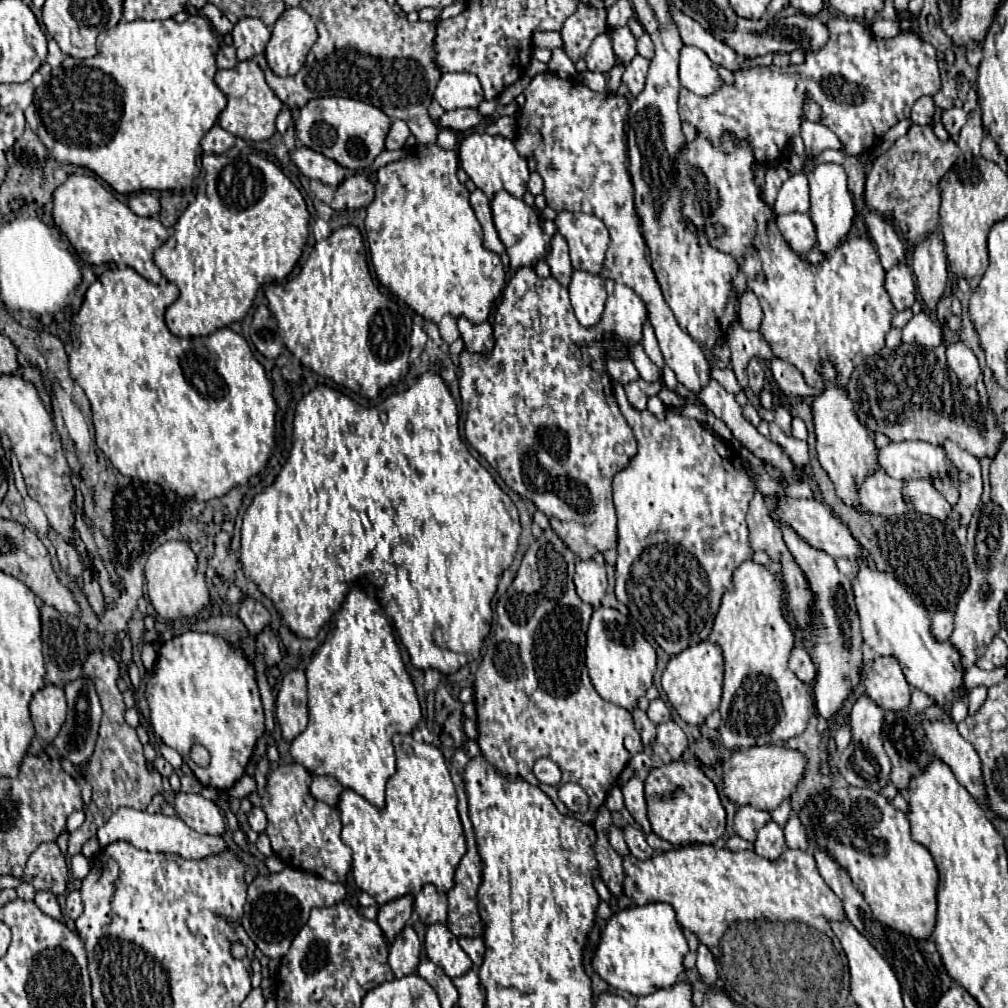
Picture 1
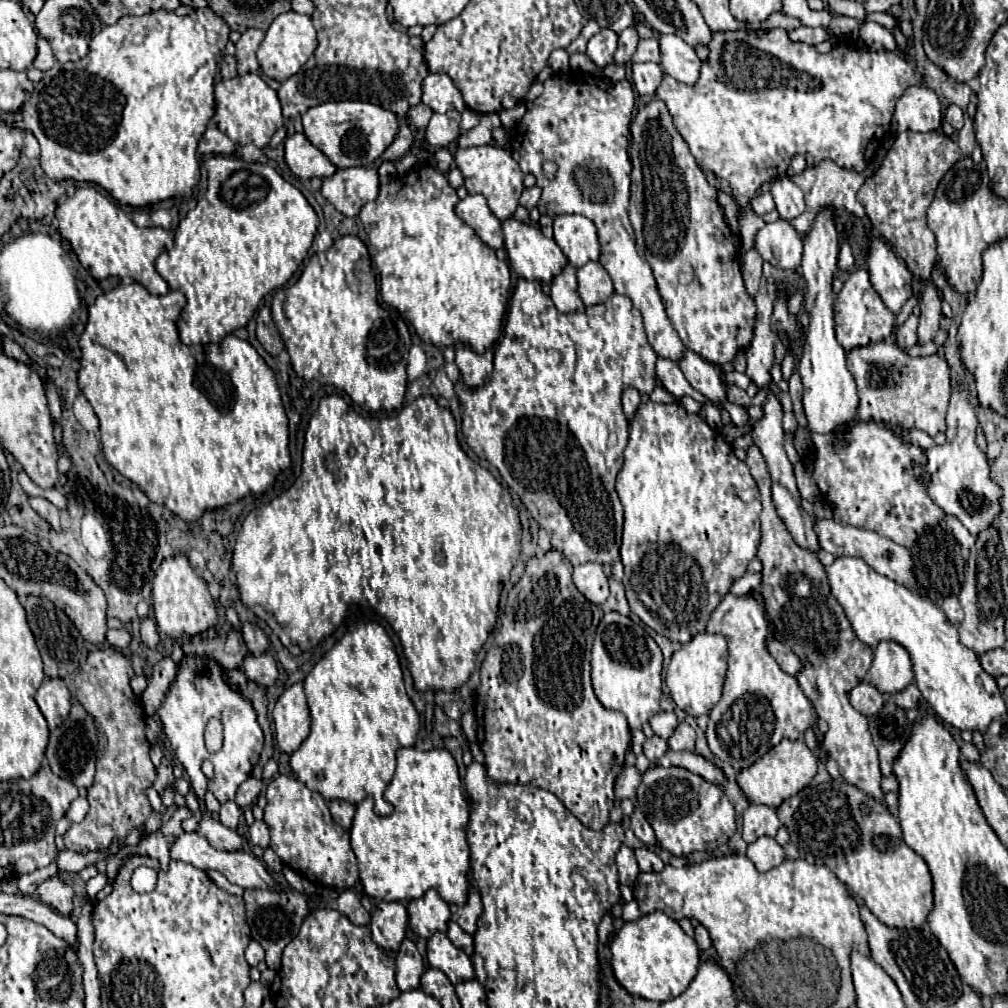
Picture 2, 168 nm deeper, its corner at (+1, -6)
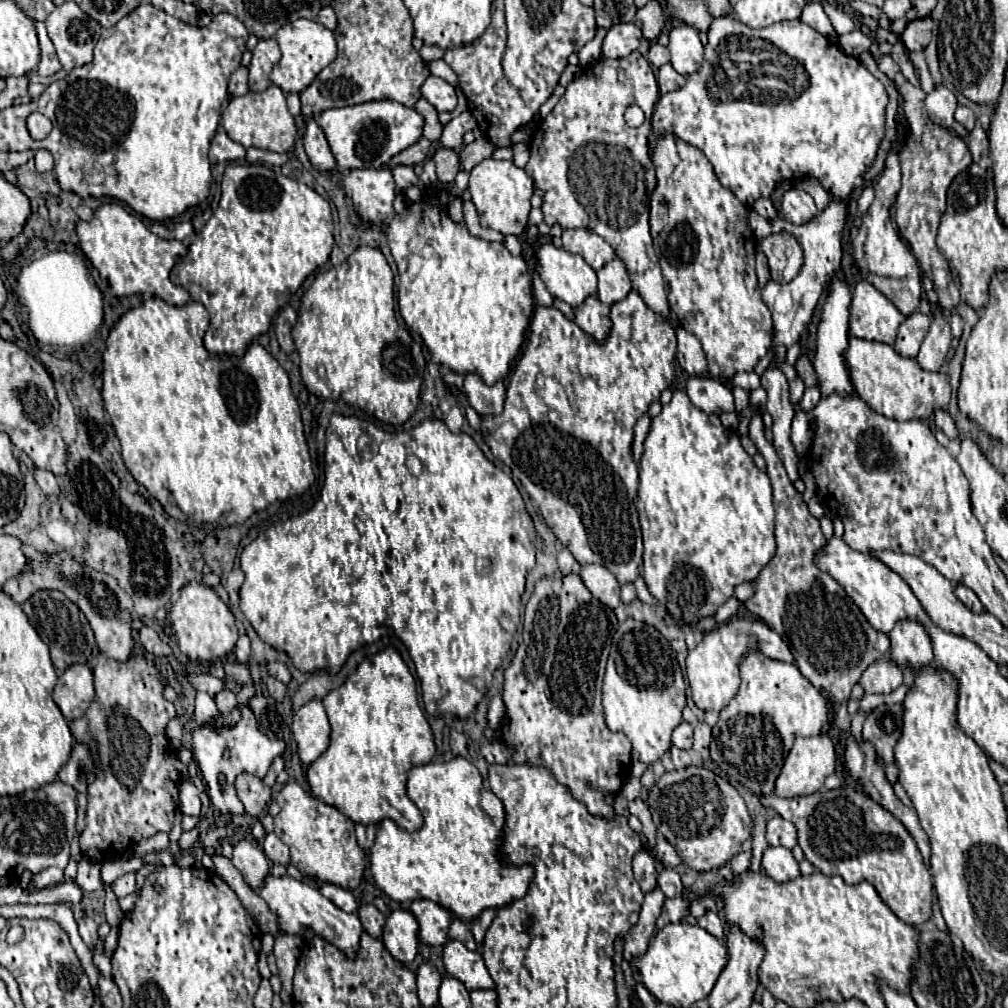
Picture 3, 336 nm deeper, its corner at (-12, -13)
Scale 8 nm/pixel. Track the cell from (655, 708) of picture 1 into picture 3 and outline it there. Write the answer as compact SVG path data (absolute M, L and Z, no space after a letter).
M682 721L682 723L674 729L674 733L672 733L672 743L674 743L678 749L690 751L690 747L692 747L692 727L690 727L690 723Z

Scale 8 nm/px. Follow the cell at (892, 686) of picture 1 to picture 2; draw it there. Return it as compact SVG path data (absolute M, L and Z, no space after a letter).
M881 642L875 648L867 678L879 692L885 692L889 696L905 690L913 682L911 660L905 648L895 642Z

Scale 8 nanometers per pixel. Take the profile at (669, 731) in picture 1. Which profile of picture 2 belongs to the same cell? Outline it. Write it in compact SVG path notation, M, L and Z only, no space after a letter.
M679 724L673 732L673 736L669 736L667 740L669 744L669 750L675 750L675 752L683 752L683 750L693 750L695 746L695 730L687 724Z

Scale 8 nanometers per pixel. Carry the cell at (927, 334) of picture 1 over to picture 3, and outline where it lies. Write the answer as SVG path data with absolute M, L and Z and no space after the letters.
M912 313L906 317L906 321L898 329L898 337L894 343L894 349L902 357L916 357L922 345L922 339L926 337L926 331L930 329L931 317L924 313Z

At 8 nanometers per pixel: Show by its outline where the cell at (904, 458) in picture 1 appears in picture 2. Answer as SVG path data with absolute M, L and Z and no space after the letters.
M953 386L949 410L947 410L947 442L943 446L933 446L925 450L925 462L921 480L927 484L929 498L945 512L957 516L963 526L977 534L983 528L991 526L999 506L999 494L1001 488L989 480L989 464L985 454L975 444L975 428L977 428L977 416L971 404L971 392L959 390Z

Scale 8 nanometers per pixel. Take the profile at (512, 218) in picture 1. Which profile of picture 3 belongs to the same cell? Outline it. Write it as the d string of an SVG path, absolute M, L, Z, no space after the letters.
M546 243L538 251L538 273L552 297L580 307L586 297L598 295L596 271L580 257Z

